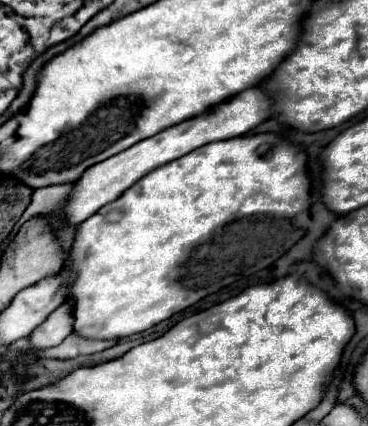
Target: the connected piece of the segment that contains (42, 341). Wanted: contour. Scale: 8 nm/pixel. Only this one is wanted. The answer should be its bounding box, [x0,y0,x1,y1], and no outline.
[29,303,73,351]

